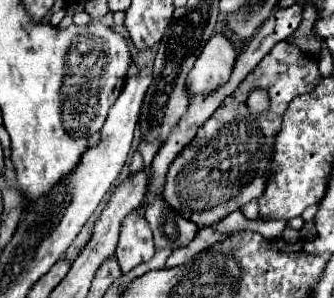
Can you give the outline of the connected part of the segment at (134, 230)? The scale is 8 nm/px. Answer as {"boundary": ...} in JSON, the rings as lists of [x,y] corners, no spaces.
{"boundary":[[[132,211],[124,217],[120,225],[120,237],[116,247],[116,259],[120,263],[122,273],[128,273],[136,265],[150,261],[154,257],[154,241],[152,231],[144,217],[138,215],[138,211]]]}

